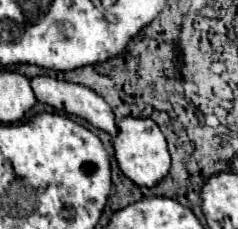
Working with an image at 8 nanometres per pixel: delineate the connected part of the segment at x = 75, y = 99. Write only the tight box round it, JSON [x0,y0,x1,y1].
[30,75,116,135]

